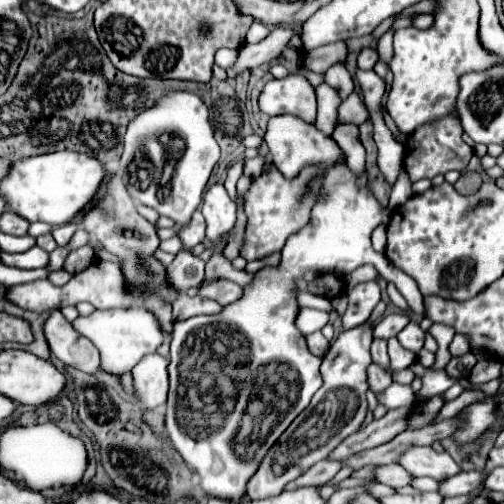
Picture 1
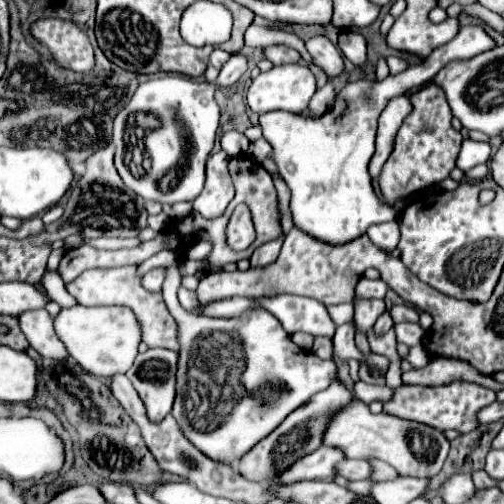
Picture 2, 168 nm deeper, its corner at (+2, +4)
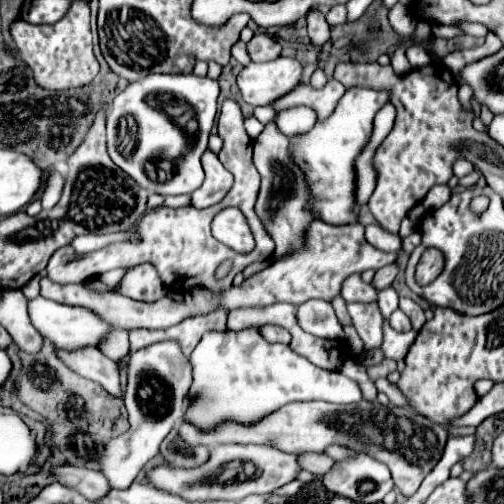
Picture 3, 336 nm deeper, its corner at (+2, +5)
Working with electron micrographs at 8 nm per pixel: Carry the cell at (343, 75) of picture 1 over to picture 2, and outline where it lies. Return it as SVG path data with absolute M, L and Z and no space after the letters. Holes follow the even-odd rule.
M314 35L306 41L306 49L310 51L314 63L330 77L336 77L344 71L342 55L340 51L332 45L332 41L326 35Z

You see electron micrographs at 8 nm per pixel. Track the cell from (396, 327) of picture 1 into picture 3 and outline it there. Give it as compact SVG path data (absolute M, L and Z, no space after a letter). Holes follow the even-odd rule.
M400 298L400 310L410 318L414 332L418 332L424 326L424 310L414 300Z

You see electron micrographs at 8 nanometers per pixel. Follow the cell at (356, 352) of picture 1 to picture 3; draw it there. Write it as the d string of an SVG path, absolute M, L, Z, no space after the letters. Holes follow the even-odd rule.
M360 274L350 276L344 284L342 284L342 292L340 296L346 302L376 302L378 300L378 292L374 292L374 288L370 288L370 284L364 284L360 280Z

